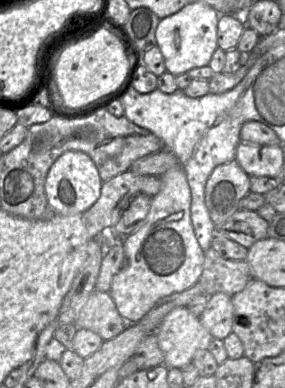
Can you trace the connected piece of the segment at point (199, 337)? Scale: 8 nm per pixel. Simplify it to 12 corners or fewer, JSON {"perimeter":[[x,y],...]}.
{"perimeter":[[187,307],[156,331],[164,365],[182,369],[213,337]]}

